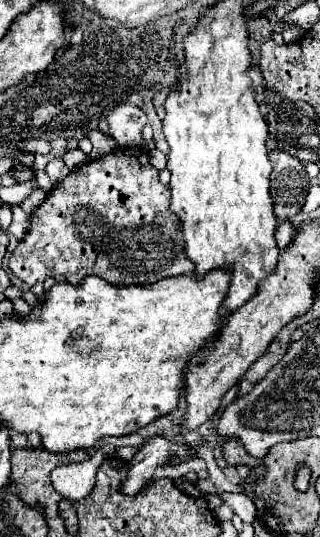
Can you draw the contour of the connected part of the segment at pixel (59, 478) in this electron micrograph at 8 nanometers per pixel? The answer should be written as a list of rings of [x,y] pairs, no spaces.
[[[99,448],[95,454],[89,456],[89,460],[83,460],[79,464],[69,464],[69,466],[59,466],[51,472],[51,480],[53,480],[53,488],[69,500],[81,500],[83,496],[87,496],[87,492],[91,492],[93,484],[95,484],[95,472],[99,468],[99,464],[105,460],[105,456],[111,456],[115,450],[105,450]]]

